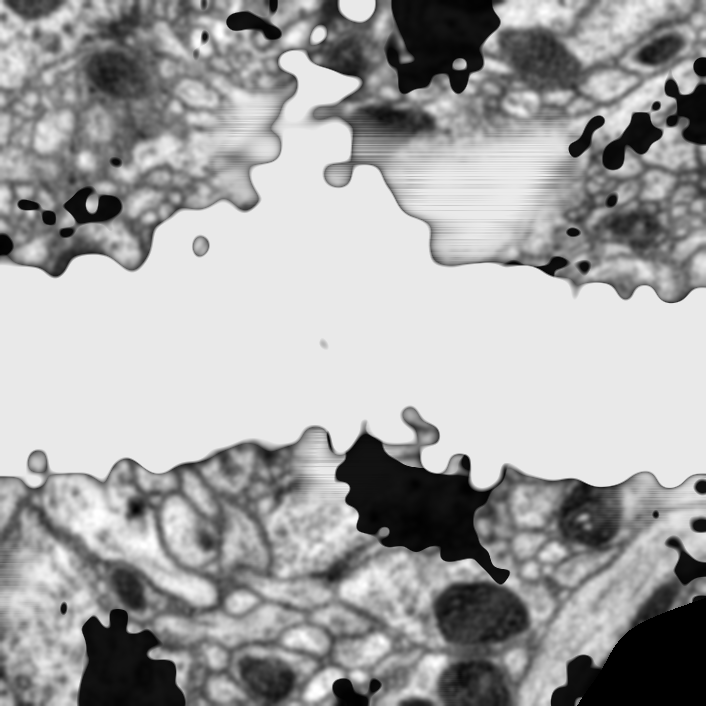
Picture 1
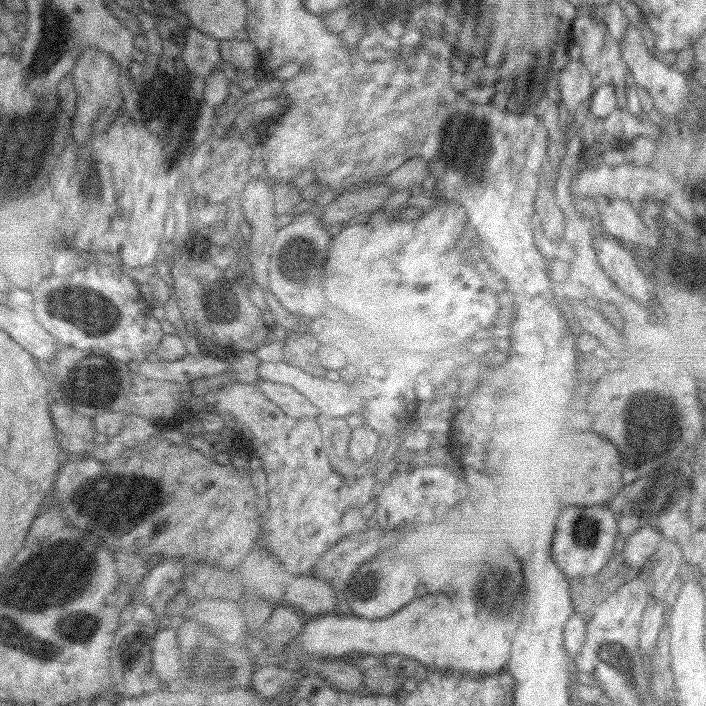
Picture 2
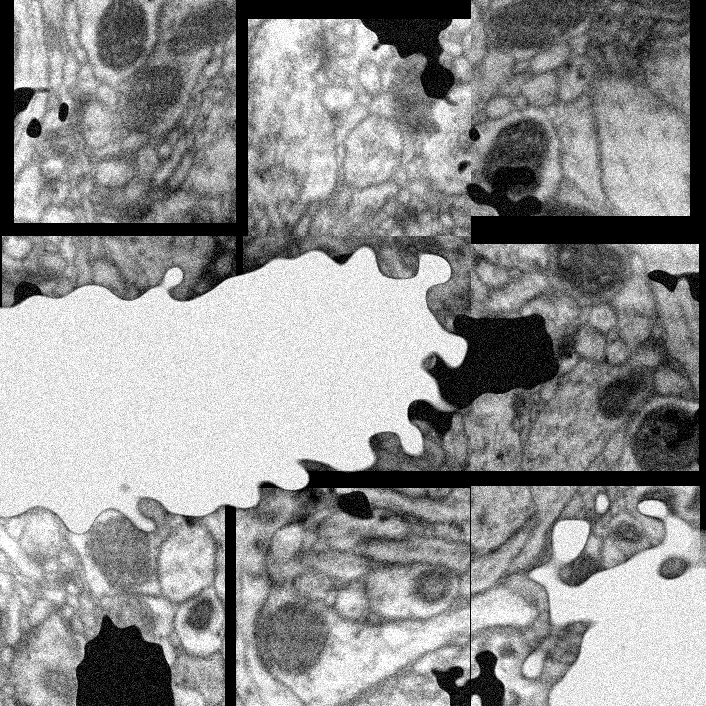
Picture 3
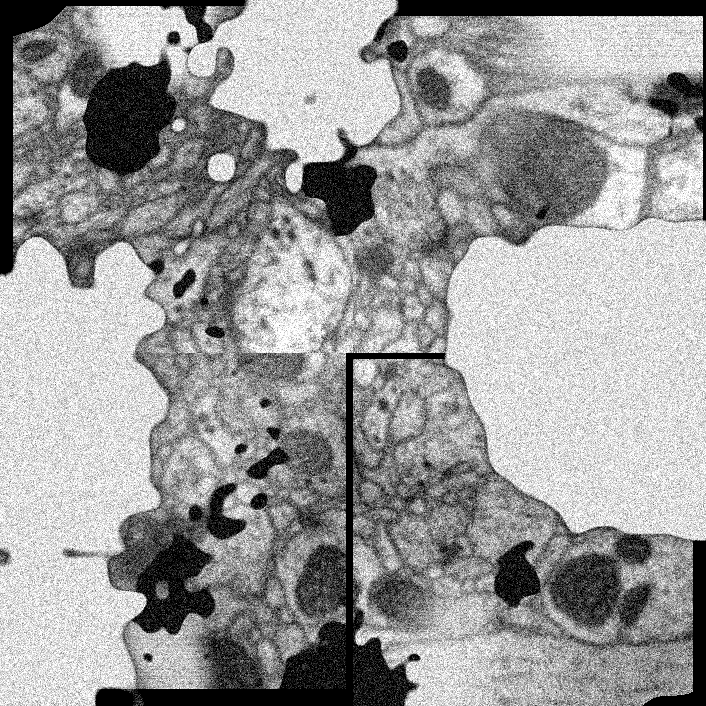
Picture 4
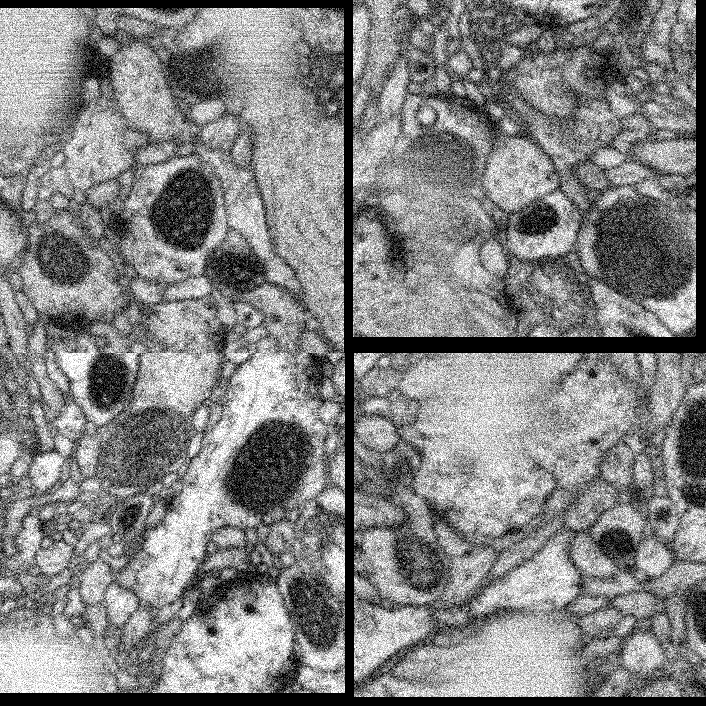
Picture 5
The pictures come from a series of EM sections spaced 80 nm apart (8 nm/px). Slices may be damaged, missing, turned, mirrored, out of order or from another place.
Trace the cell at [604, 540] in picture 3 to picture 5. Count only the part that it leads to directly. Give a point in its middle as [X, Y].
[653, 558]

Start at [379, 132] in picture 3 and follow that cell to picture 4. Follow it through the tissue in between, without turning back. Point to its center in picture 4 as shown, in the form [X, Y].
[191, 473]

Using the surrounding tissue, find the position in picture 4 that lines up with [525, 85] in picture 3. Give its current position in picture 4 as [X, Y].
[275, 634]

